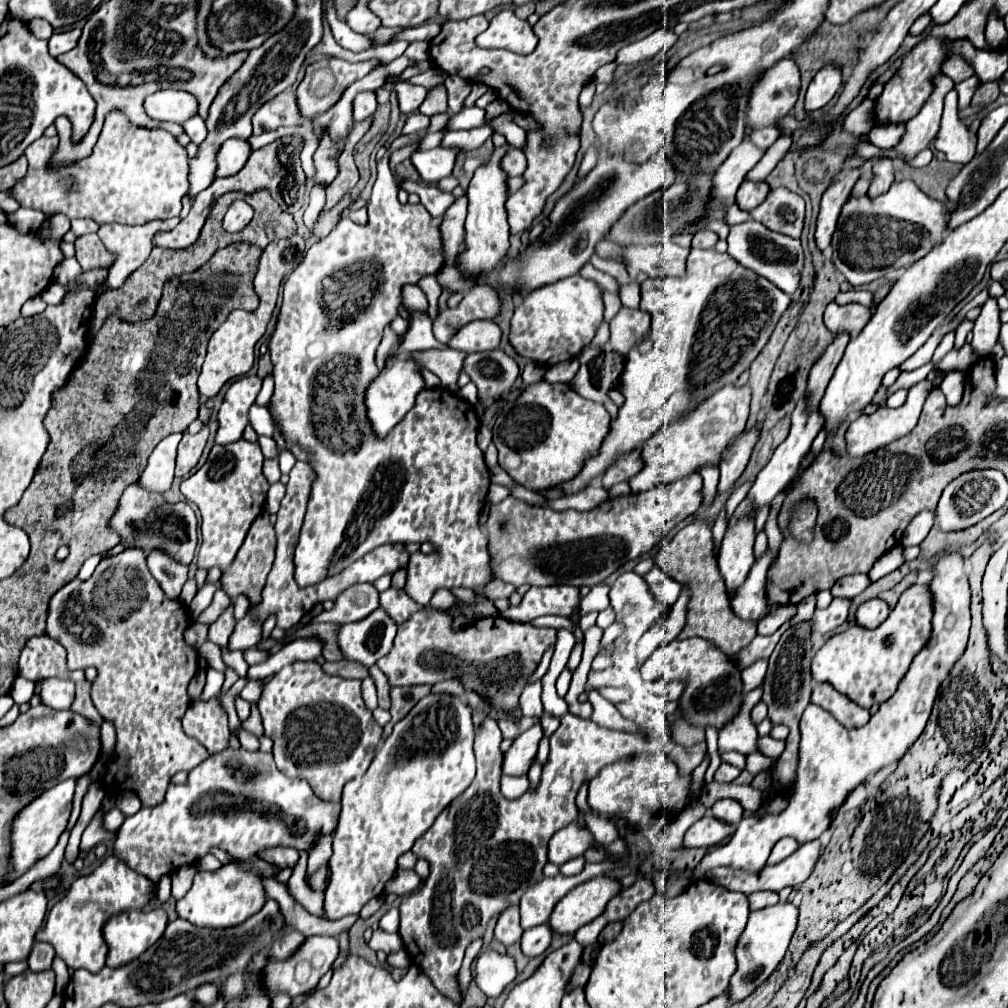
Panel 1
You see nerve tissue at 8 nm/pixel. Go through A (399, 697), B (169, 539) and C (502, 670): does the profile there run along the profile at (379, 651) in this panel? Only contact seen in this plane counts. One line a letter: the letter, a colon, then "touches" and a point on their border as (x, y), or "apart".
A: apart
B: apart
C: touches (390, 646)

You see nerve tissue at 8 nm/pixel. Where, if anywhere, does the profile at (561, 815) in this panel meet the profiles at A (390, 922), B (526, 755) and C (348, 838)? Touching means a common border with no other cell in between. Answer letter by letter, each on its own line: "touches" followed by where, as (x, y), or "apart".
A: touches (399, 916)
B: touches (502, 764)
C: touches (456, 796)

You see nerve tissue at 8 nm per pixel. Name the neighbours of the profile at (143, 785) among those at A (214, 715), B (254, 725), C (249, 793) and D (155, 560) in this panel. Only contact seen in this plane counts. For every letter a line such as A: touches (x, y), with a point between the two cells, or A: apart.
A: touches (192, 736)
B: apart
C: touches (160, 802)
D: touches (157, 581)

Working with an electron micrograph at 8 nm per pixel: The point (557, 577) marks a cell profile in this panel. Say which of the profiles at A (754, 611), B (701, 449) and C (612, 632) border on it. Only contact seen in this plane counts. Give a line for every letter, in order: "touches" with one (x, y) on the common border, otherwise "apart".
A: apart
B: touches (671, 481)
C: apart

